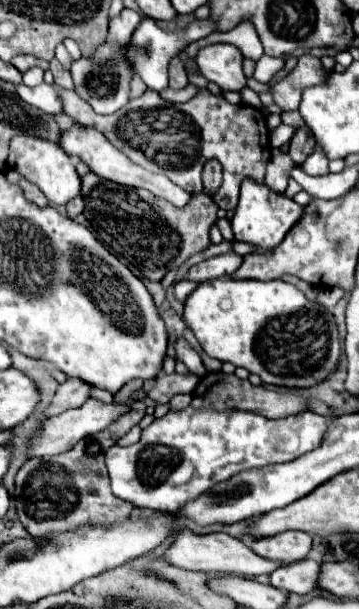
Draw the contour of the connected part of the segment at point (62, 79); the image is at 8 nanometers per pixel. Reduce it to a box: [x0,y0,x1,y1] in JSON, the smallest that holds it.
[49,60,73,90]

